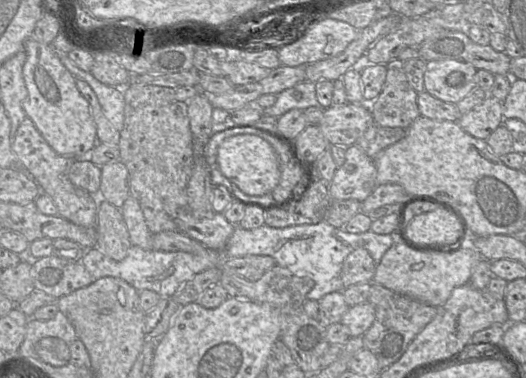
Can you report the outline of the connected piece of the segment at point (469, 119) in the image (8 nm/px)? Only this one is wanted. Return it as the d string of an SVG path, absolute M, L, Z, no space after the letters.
M488 95L481 104L462 114L457 123L469 135L486 140L498 126L502 125L502 111L503 102Z

